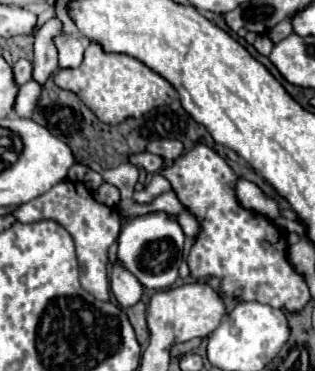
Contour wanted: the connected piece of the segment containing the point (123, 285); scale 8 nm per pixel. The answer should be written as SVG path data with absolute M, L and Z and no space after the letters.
M114 261L112 275L110 275L110 289L116 301L122 305L122 309L128 309L130 305L140 301L144 287L130 271L126 271L126 267L122 267L120 261Z

